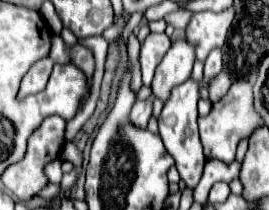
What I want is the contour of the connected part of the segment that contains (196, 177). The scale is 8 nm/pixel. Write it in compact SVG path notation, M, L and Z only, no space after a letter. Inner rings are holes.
M189 78L181 86L173 88L171 98L165 102L163 112L159 116L161 140L163 140L165 148L169 150L169 154L173 156L175 166L181 174L181 180L187 184L187 188L195 188L199 184L201 174L203 174L203 166L205 166L205 156L203 156L203 148L201 148L201 142L199 142L199 130L197 130L199 88L201 88L201 84L193 78Z

